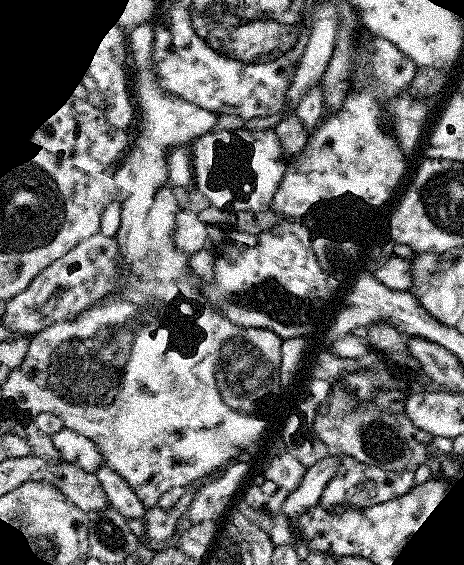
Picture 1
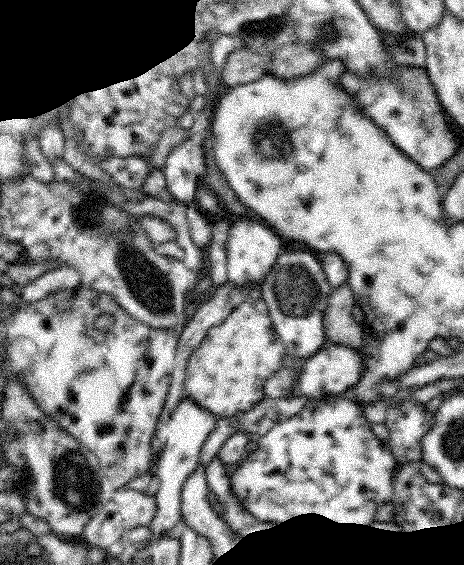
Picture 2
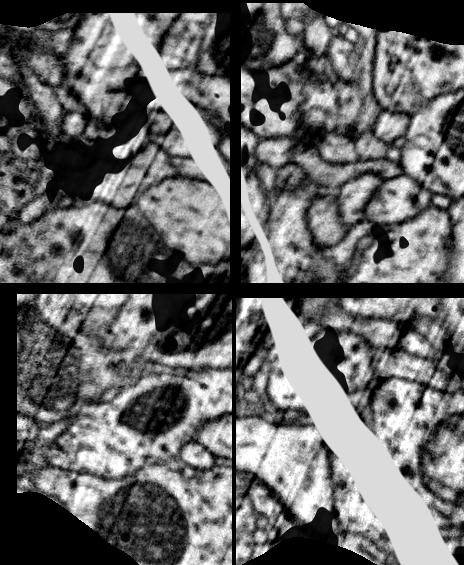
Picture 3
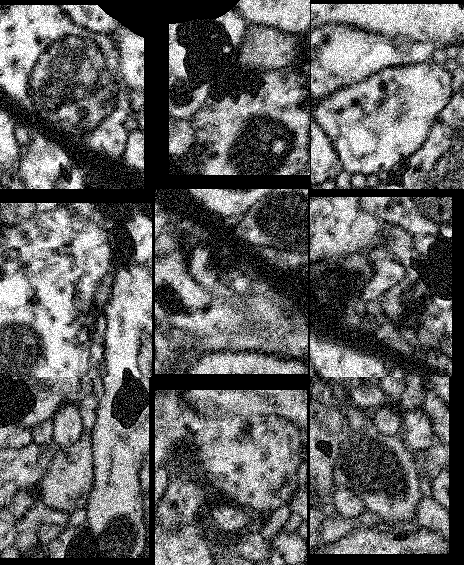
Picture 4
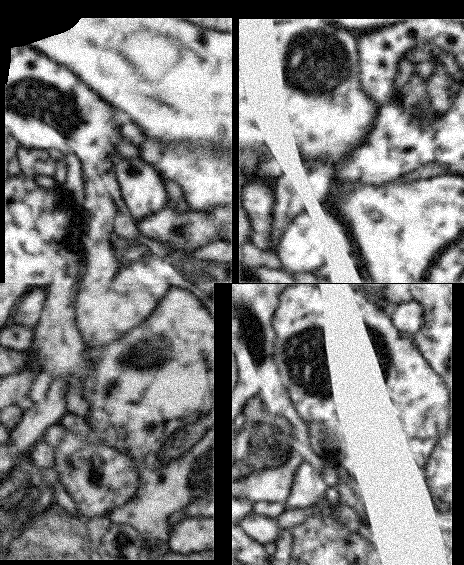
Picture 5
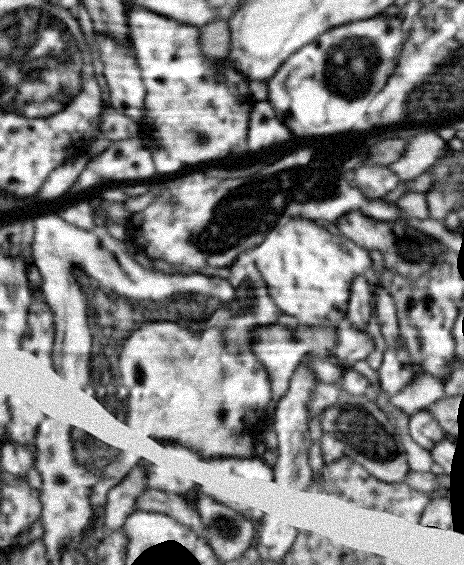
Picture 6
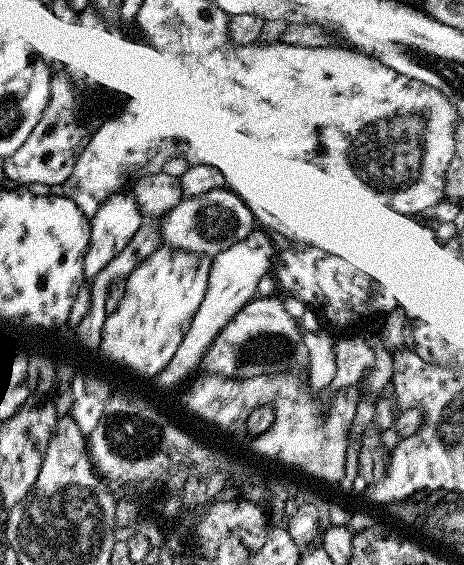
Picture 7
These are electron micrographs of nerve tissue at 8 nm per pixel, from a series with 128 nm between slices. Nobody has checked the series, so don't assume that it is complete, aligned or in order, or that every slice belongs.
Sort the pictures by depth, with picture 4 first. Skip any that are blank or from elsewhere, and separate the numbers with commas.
4, 6, 1, 3, 5, 2, 7

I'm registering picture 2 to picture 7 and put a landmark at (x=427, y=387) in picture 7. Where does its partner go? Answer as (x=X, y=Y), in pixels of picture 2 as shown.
(x=82, y=147)

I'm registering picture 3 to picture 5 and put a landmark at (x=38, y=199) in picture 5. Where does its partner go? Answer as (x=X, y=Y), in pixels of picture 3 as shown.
(x=360, y=113)

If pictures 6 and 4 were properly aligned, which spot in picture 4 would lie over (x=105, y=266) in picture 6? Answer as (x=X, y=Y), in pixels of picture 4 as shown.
(x=170, y=294)

